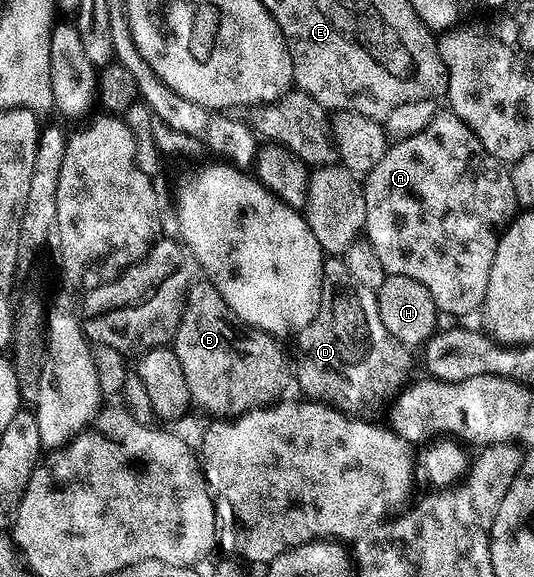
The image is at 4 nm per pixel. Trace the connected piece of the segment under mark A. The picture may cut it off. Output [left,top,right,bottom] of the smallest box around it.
[362,110,518,316]

